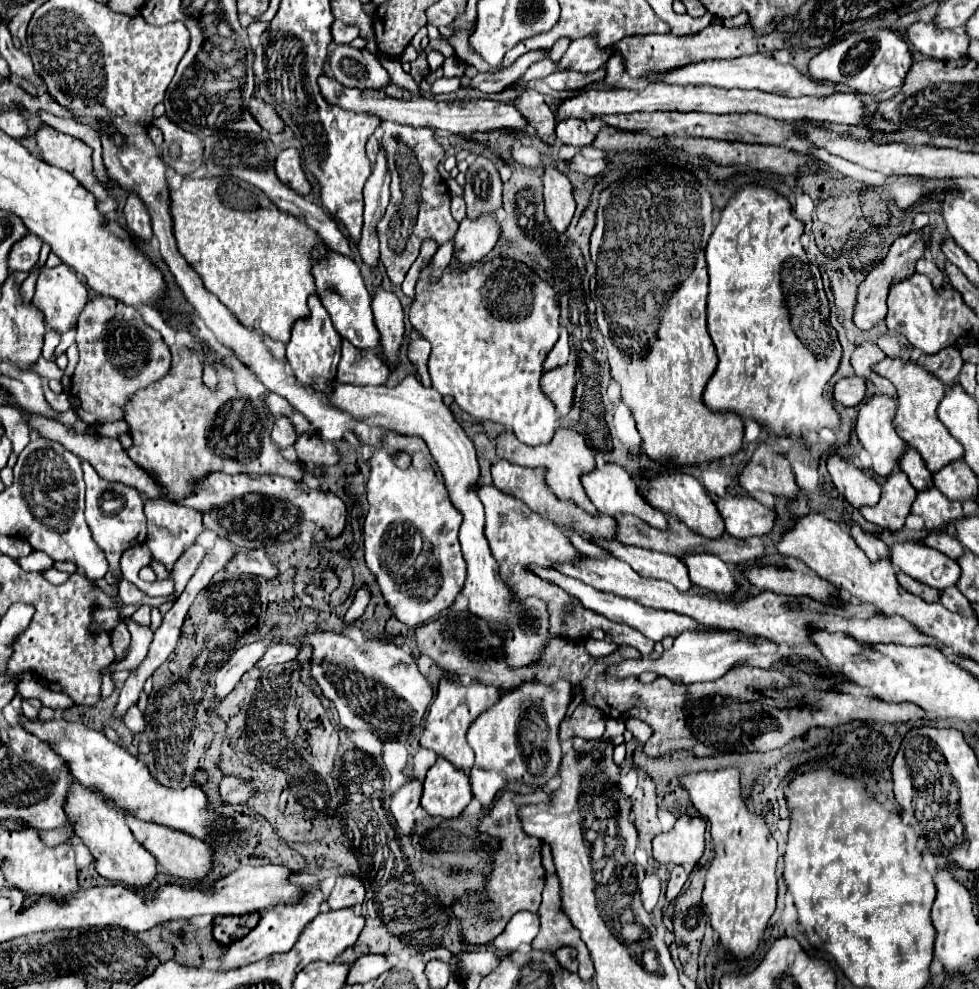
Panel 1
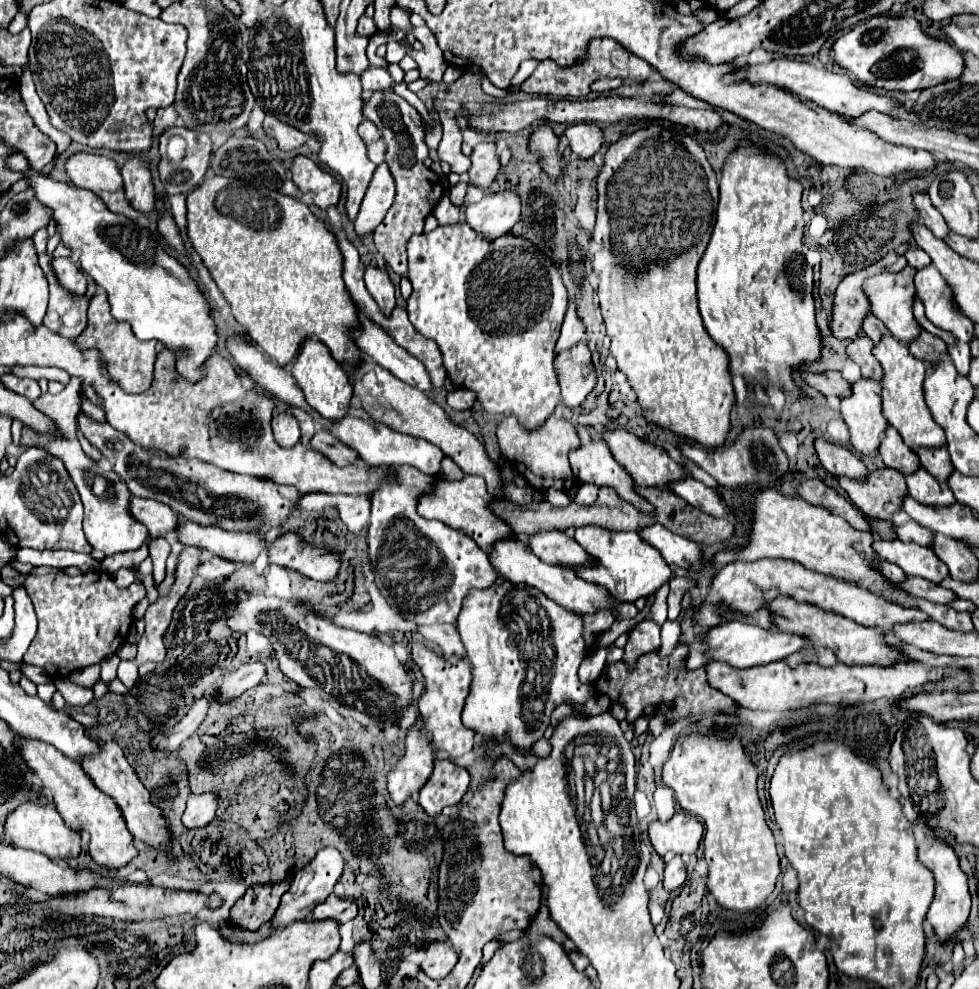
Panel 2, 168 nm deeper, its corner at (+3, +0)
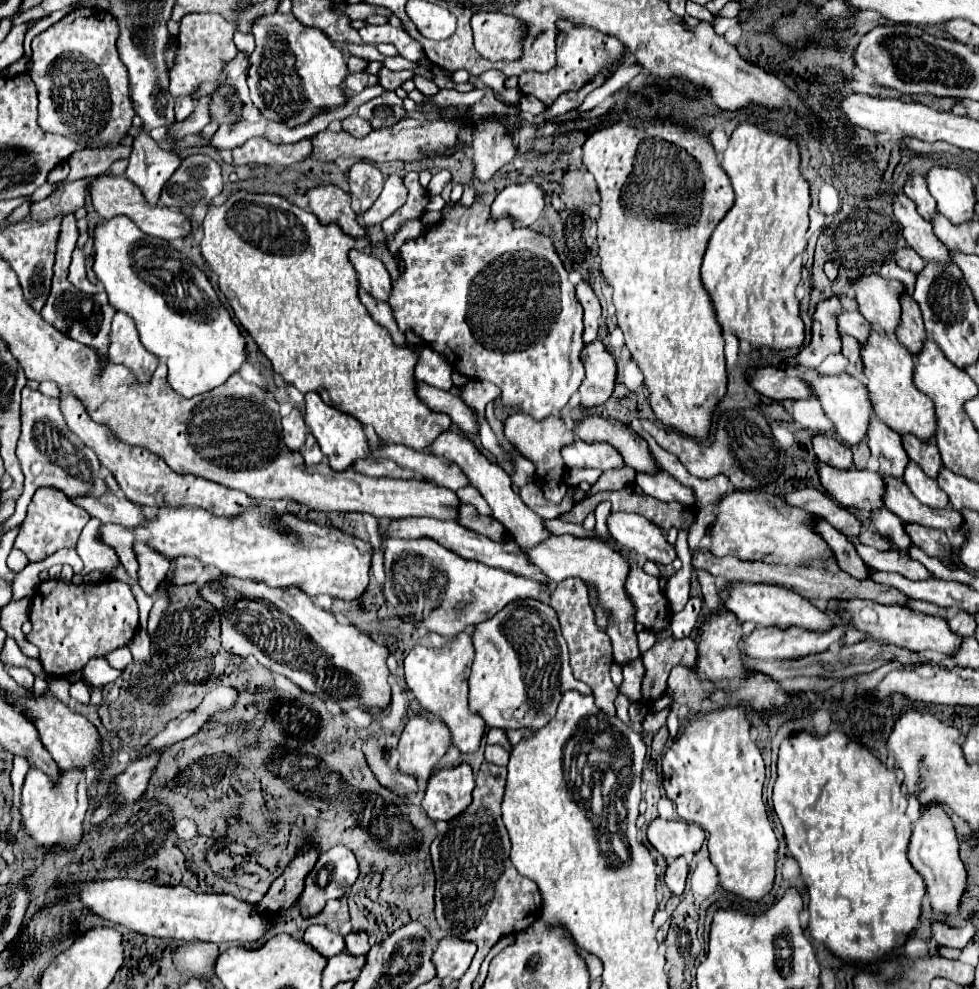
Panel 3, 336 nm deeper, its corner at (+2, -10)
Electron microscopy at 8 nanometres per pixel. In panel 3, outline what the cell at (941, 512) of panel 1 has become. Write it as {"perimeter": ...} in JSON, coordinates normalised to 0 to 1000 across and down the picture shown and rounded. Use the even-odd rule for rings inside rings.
{"perimeter":[[[928,467],[928,471],[924,473],[922,485],[941,510],[951,512],[951,514],[965,514],[967,512],[967,508],[969,508],[967,499],[957,491],[957,487],[953,483],[945,481],[945,477],[935,467]]]}

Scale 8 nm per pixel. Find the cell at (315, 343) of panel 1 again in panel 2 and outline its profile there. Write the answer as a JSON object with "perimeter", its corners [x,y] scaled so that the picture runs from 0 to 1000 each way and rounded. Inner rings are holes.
{"perimeter":[[[315,342],[313,348],[308,348],[304,364],[300,364],[300,368],[298,368],[298,380],[304,386],[304,392],[308,394],[313,406],[329,423],[345,427],[345,425],[349,425],[355,419],[355,415],[358,415],[358,402],[360,402],[360,390],[355,386],[355,380],[353,380],[351,372],[345,370],[339,364],[339,358],[335,356],[335,352],[331,348],[327,348],[325,344]]]}

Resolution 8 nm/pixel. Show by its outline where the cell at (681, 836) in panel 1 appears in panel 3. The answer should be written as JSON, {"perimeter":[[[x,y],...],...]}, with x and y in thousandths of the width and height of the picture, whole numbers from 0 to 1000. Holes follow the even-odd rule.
{"perimeter":[[[667,829],[661,837],[661,847],[665,855],[679,866],[681,872],[700,866],[710,863],[716,859],[720,841],[712,833],[704,833],[698,829]]]}

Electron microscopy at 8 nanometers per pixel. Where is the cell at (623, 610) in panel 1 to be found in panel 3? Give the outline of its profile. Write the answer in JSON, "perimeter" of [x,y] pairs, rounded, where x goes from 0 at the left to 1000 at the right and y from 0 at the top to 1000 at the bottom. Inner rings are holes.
{"perimeter":[[[410,524],[410,526],[397,526],[395,534],[391,536],[391,540],[399,540],[406,544],[428,544],[428,542],[436,542],[442,544],[444,548],[448,548],[450,552],[455,552],[457,556],[469,560],[471,564],[477,566],[485,566],[485,568],[493,568],[495,572],[502,574],[512,574],[516,578],[522,580],[532,580],[534,584],[544,584],[549,588],[557,588],[561,590],[561,584],[557,584],[557,580],[553,580],[553,576],[549,576],[549,572],[544,572],[538,564],[538,560],[524,548],[504,548],[483,536],[475,536],[471,530],[467,528],[453,528],[453,526],[444,526],[444,524]]]}

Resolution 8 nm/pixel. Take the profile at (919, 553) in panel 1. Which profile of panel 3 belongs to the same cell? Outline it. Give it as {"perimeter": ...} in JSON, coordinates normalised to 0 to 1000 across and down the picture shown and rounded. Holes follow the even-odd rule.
{"perimeter":[[[873,548],[873,554],[877,558],[877,562],[882,564],[882,568],[886,572],[892,572],[894,576],[904,576],[904,578],[916,578],[922,580],[928,586],[947,586],[951,584],[951,578],[937,566],[933,566],[926,558],[920,556],[906,556],[906,558],[898,558],[890,552],[882,552],[877,548]]]}

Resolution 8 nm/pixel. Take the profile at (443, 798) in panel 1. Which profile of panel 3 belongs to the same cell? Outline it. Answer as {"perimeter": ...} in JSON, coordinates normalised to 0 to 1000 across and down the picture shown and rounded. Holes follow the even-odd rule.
{"perimeter":[[[477,772],[448,779],[436,791],[432,819],[440,829],[461,829],[481,813],[483,795],[485,787]]]}

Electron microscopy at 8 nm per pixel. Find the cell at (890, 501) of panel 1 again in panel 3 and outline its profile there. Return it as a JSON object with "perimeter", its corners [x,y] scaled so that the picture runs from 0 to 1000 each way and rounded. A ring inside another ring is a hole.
{"perimeter":[[[837,469],[837,485],[841,493],[863,514],[892,518],[902,514],[904,485],[898,477],[888,475],[855,475]]]}

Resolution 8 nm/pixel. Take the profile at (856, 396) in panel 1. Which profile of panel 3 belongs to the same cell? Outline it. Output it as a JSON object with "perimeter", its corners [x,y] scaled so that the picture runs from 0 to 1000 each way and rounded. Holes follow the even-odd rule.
{"perimeter":[[[773,372],[765,376],[765,386],[771,394],[775,394],[779,400],[790,404],[826,404],[830,402],[830,394],[826,394],[826,388],[816,380],[804,380],[798,372]]]}

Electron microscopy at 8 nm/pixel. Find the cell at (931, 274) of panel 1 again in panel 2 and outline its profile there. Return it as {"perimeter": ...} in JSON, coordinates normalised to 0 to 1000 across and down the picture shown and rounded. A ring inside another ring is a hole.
{"perimeter":[[[932,249],[932,251],[925,253],[925,263],[927,263],[927,267],[930,267],[932,271],[936,271],[936,273],[940,273],[940,271],[944,271],[944,269],[950,267],[950,261],[948,261],[948,259],[944,257],[944,253],[940,253],[938,249]]]}

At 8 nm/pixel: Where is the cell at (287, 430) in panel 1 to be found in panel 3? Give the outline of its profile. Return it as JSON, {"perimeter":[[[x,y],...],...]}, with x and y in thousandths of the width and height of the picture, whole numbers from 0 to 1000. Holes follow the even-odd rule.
{"perimeter":[[[297,415],[297,419],[293,419],[291,423],[287,423],[287,431],[289,431],[289,447],[295,455],[307,455],[312,449],[312,439],[314,439],[314,431],[307,423],[305,415]]]}

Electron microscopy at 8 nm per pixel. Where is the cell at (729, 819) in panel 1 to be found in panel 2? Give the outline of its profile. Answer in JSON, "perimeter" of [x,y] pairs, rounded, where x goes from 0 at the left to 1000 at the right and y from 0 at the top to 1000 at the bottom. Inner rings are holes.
{"perimeter":[[[707,740],[703,744],[695,744],[688,752],[684,766],[678,770],[676,789],[682,797],[691,801],[691,811],[701,821],[709,823],[721,835],[719,843],[719,866],[725,872],[725,894],[723,900],[731,908],[731,912],[744,920],[768,920],[774,918],[784,904],[791,900],[793,888],[797,884],[797,872],[793,861],[793,851],[789,839],[782,833],[780,819],[772,801],[774,779],[762,762],[754,744],[740,746],[733,742],[715,742]]]}

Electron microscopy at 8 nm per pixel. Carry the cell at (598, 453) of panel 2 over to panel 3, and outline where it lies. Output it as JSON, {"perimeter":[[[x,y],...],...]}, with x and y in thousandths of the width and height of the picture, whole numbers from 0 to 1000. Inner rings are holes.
{"perimeter":[[[587,445],[583,451],[577,451],[573,459],[579,473],[610,473],[620,477],[638,471],[634,459],[624,449],[600,449]]]}

